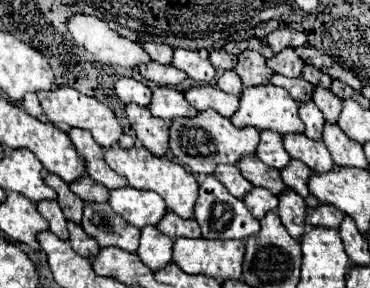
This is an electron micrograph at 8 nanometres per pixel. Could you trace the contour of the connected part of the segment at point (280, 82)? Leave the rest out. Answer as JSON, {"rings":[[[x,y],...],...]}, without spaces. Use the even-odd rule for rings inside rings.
{"rings":[[[274,73],[274,75],[270,77],[270,83],[272,83],[272,85],[278,85],[278,87],[284,87],[296,101],[308,101],[308,99],[312,97],[312,91],[314,91],[314,85],[308,83],[308,81],[302,79],[302,77],[290,79],[290,77],[284,77],[284,75]]]}

